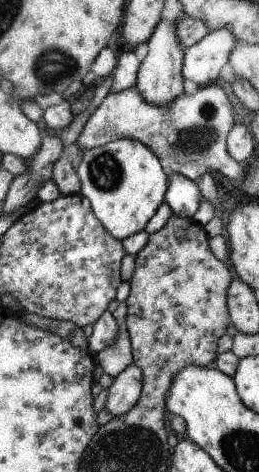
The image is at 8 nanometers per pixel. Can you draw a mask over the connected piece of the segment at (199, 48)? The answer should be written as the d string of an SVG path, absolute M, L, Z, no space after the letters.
M231 28L209 31L199 43L185 50L183 79L193 81L199 88L223 79L229 55L238 41L241 39Z

